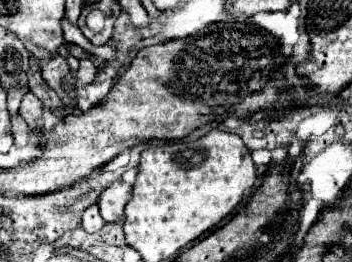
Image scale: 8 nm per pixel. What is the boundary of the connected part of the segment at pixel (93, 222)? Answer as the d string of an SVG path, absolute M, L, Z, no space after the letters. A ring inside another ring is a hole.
M97 205L87 207L85 213L83 213L83 229L95 233L95 231L99 231L103 225L105 225L105 221L103 221L101 215L99 215L99 207L97 207Z

